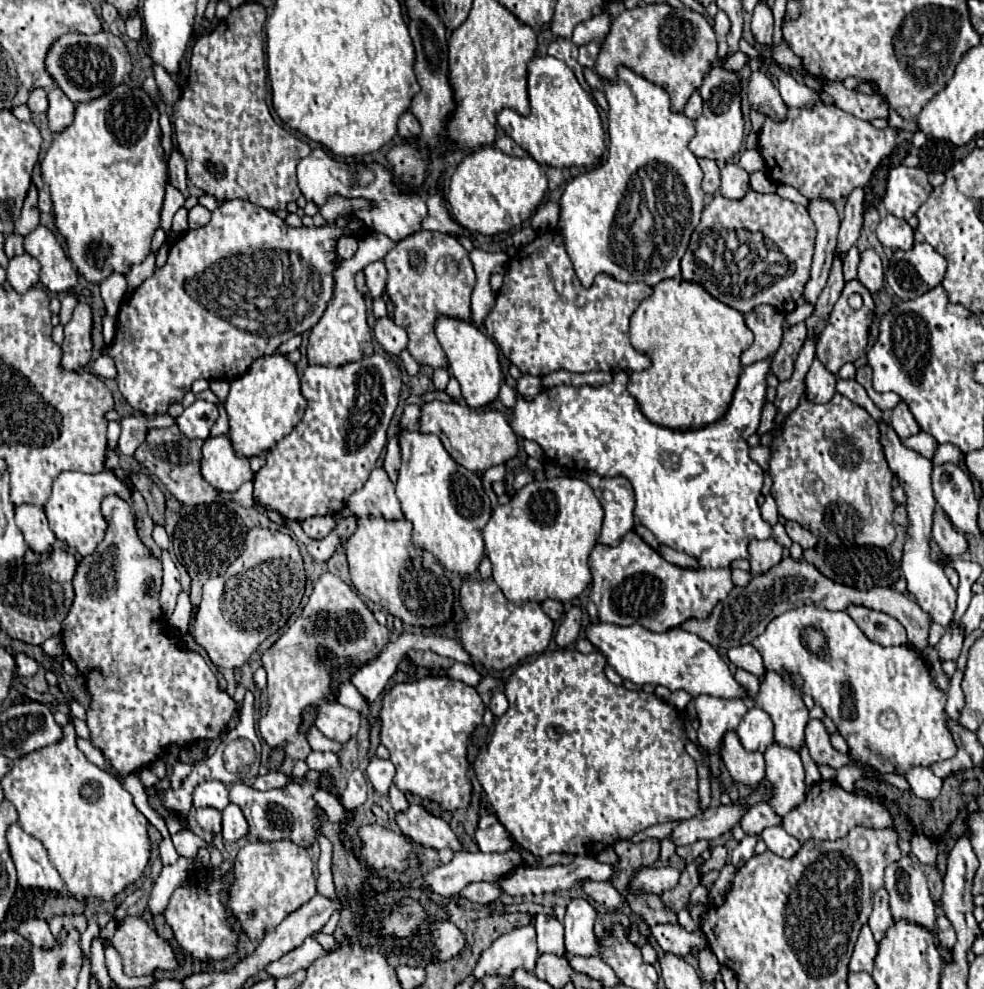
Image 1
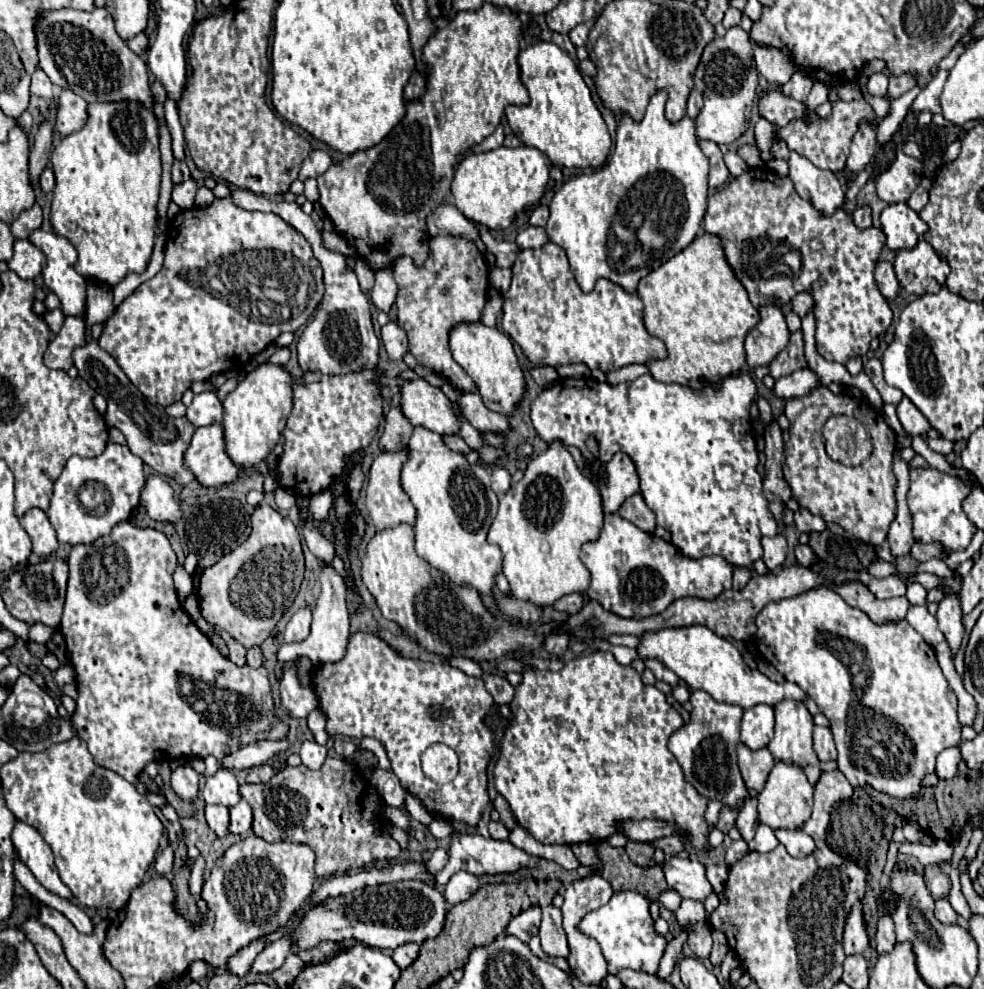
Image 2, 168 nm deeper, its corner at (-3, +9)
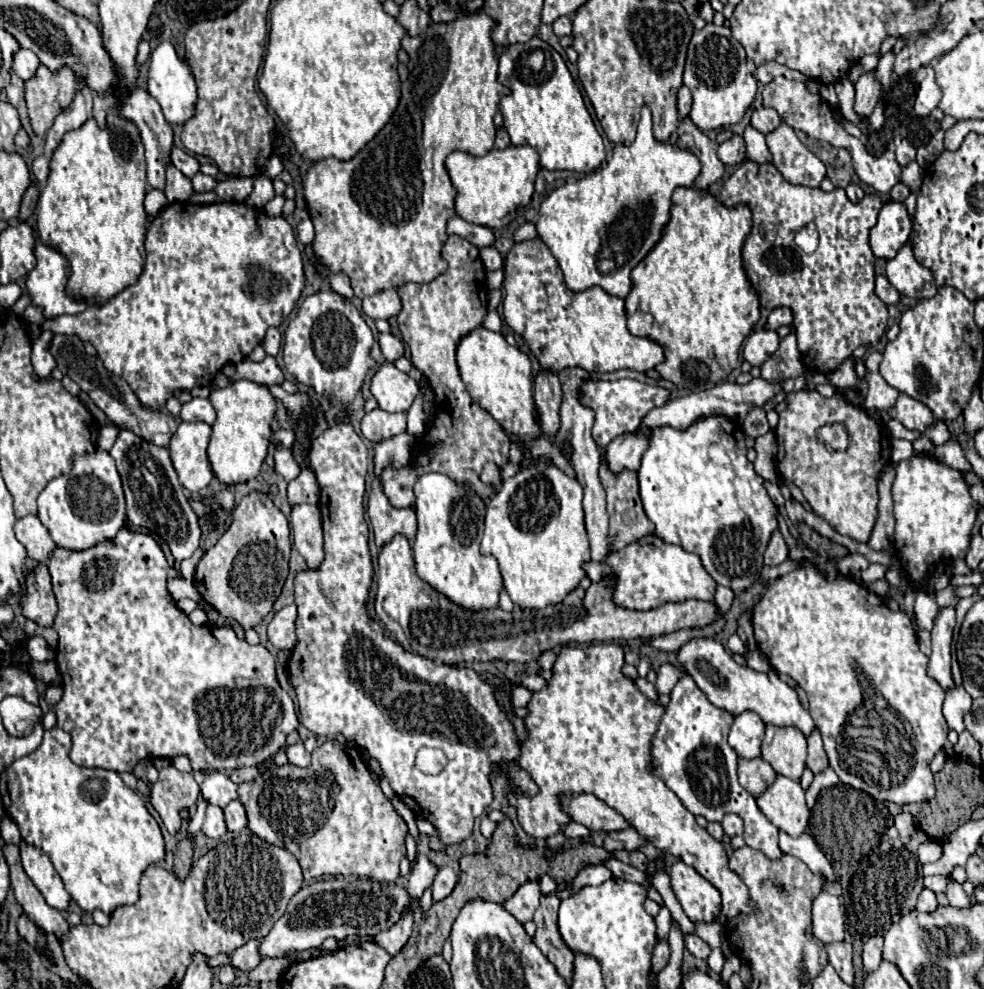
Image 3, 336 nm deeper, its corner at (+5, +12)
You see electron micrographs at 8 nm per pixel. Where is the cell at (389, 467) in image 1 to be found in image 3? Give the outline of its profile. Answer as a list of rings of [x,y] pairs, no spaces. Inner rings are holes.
[[[384,409],[368,411],[362,419],[362,435],[372,441],[384,441],[398,433],[404,433],[407,426],[407,411],[401,413],[388,413]]]

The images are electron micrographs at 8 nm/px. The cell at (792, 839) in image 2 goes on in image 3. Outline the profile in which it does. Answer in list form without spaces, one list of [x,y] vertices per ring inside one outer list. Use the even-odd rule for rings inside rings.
[[[780,831],[780,849],[782,853],[798,857],[802,863],[806,863],[812,869],[812,873],[820,873],[830,883],[834,883],[834,869],[830,861],[824,857],[822,849],[812,839],[812,835],[802,833],[800,837],[790,837],[788,833]]]

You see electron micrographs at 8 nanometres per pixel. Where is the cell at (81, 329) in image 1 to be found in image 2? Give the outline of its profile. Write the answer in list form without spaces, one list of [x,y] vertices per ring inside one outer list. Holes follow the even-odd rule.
[[[68,316],[64,326],[48,344],[44,354],[44,364],[56,370],[68,370],[72,366],[72,350],[86,344],[84,340],[84,320]]]

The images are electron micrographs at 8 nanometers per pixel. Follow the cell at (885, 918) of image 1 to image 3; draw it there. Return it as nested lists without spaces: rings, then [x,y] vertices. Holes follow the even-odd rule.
[[[874,935],[870,939],[864,941],[864,953],[862,953],[862,959],[864,959],[864,971],[874,971],[880,961],[882,961],[882,943],[884,939],[880,935]]]

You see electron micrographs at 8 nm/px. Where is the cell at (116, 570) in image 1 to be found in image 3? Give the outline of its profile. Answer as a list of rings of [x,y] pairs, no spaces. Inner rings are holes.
[[[120,529],[114,539],[100,541],[98,545],[84,551],[70,551],[70,549],[56,547],[50,557],[48,569],[52,575],[54,595],[58,601],[58,615],[54,619],[54,629],[60,635],[60,641],[56,647],[56,665],[64,679],[64,697],[60,699],[60,703],[54,705],[54,713],[58,717],[58,727],[72,735],[70,757],[76,765],[102,767],[116,773],[126,773],[126,771],[132,773],[136,763],[142,759],[150,759],[150,757],[172,759],[178,755],[186,755],[194,771],[224,771],[228,757],[230,757],[230,769],[238,769],[238,767],[262,765],[284,745],[286,735],[296,731],[298,717],[294,713],[294,703],[276,681],[274,657],[262,645],[248,645],[246,641],[238,639],[230,627],[210,631],[208,625],[202,625],[202,627],[192,625],[190,619],[176,607],[172,595],[166,589],[170,565],[166,561],[162,547],[150,535]]]

